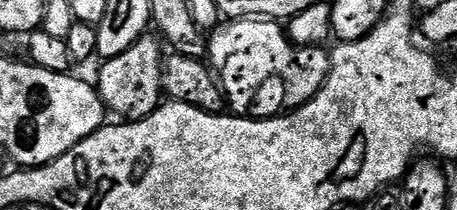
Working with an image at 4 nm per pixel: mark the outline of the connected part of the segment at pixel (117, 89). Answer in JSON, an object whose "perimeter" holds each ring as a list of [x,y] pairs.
{"perimeter":[[[144,35],[137,44],[130,46],[130,50],[105,59],[100,68],[98,91],[104,100],[105,109],[109,113],[117,112],[121,121],[131,122],[146,118],[162,103],[166,52],[160,49],[161,41],[153,36]]]}

